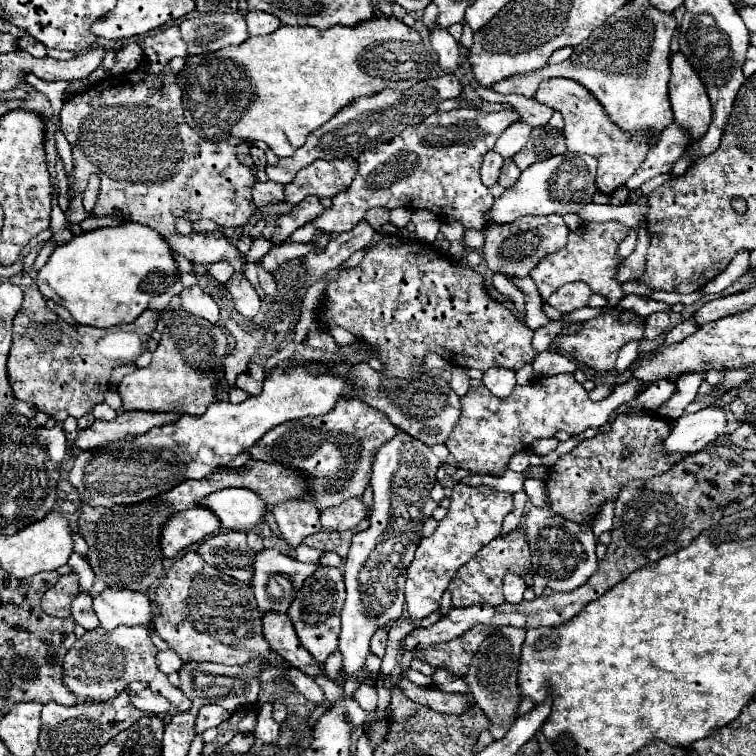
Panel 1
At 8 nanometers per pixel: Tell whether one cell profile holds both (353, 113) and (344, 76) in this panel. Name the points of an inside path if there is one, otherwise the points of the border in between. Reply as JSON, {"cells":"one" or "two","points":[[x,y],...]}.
{"cells":"two","points":[[327,122],[345,105],[351,104],[358,98],[377,94]]}

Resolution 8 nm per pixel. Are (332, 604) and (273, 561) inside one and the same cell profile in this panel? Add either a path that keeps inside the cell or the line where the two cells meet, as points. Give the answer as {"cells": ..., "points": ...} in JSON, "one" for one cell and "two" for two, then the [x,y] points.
{"cells":"two","points":[[287,613],[288,608],[296,599],[296,594],[304,585],[304,582],[318,570],[319,565]]}

